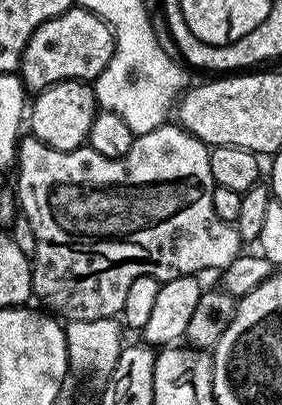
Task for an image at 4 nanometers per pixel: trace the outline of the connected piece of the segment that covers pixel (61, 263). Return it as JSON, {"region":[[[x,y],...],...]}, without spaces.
{"region":[[[164,125],[153,129],[153,133],[136,135],[129,153],[120,159],[110,159],[84,145],[72,151],[58,151],[34,137],[23,137],[18,140],[17,172],[19,171],[19,187],[17,186],[18,210],[32,226],[36,238],[36,255],[31,264],[31,294],[40,299],[42,306],[50,314],[63,321],[97,321],[98,319],[114,319],[122,312],[125,305],[125,293],[129,293],[129,285],[137,281],[137,277],[153,277],[160,281],[176,279],[182,275],[198,276],[199,271],[222,272],[223,268],[236,259],[241,253],[239,231],[233,223],[221,221],[213,209],[213,173],[209,169],[211,152],[207,144],[195,138],[190,131],[178,125]]]}

